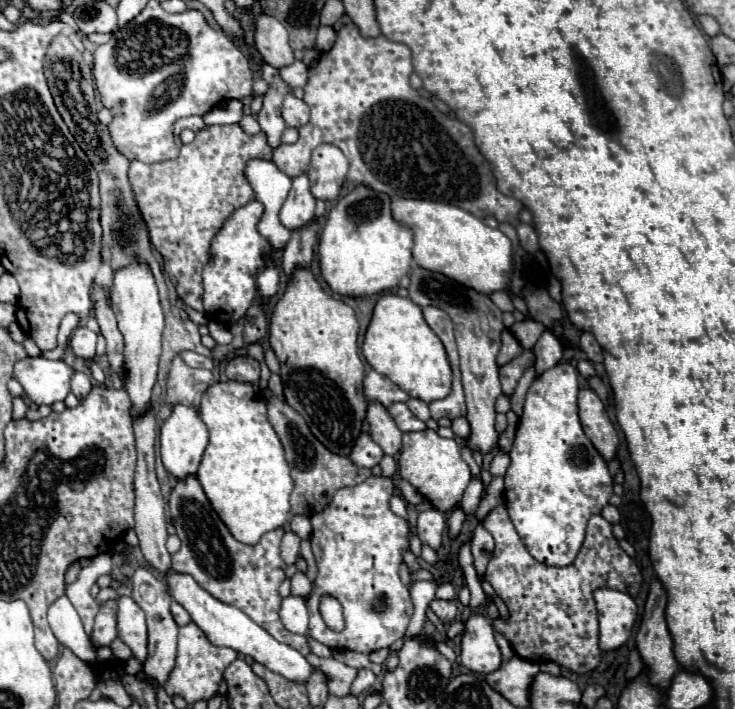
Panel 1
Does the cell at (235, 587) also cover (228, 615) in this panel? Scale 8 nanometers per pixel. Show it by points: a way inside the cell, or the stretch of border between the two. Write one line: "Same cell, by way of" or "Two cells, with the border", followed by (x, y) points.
Two cells, with the border (206, 591), (212, 594), (214, 598), (220, 600), (220, 602), (239, 608), (255, 622)

